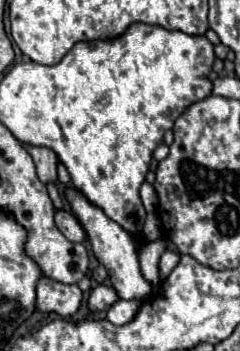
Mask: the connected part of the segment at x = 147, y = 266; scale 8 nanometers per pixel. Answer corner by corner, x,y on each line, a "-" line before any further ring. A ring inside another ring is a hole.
159,237
157,241
153,243
147,243
143,247
143,253
141,253
141,275
147,279
147,281
157,281
159,279
159,271
157,271
157,261
159,261
159,255
167,249
167,239
165,237

